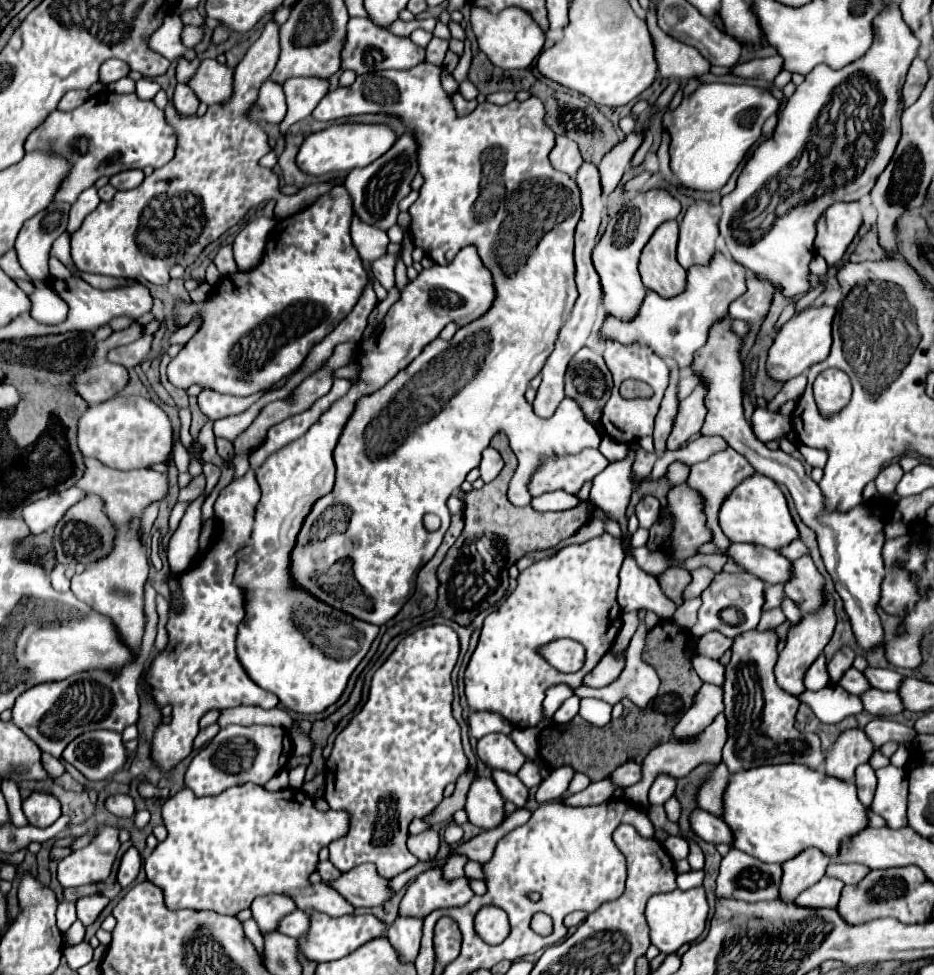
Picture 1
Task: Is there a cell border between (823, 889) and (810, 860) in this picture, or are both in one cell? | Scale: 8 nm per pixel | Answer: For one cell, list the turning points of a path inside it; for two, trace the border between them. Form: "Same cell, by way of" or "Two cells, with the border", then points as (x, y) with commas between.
Two cells, with the border (796, 901), (800, 892), (810, 888), (812, 884), (816, 884), (818, 880), (822, 879), (822, 876), (826, 875)

